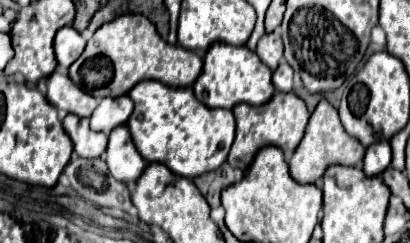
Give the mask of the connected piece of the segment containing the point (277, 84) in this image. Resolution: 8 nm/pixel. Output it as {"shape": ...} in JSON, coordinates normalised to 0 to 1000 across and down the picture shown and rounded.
{"shape":[[[688,247],[683,272],[668,288],[663,329],[668,329],[668,362],[678,379],[707,379],[712,370],[712,280],[702,272],[698,247]]]}

